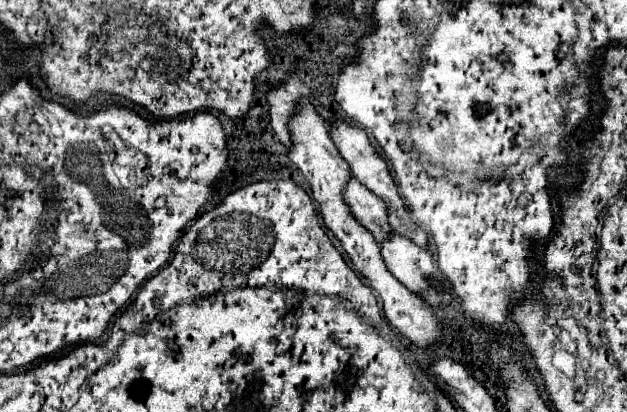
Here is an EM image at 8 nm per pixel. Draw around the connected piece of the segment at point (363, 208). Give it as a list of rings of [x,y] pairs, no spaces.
[[[350,178],[348,184],[344,186],[344,202],[348,204],[352,216],[364,228],[368,228],[378,242],[384,240],[388,232],[392,232],[388,224],[386,204],[368,188],[364,188],[360,182],[356,182],[354,178]]]

